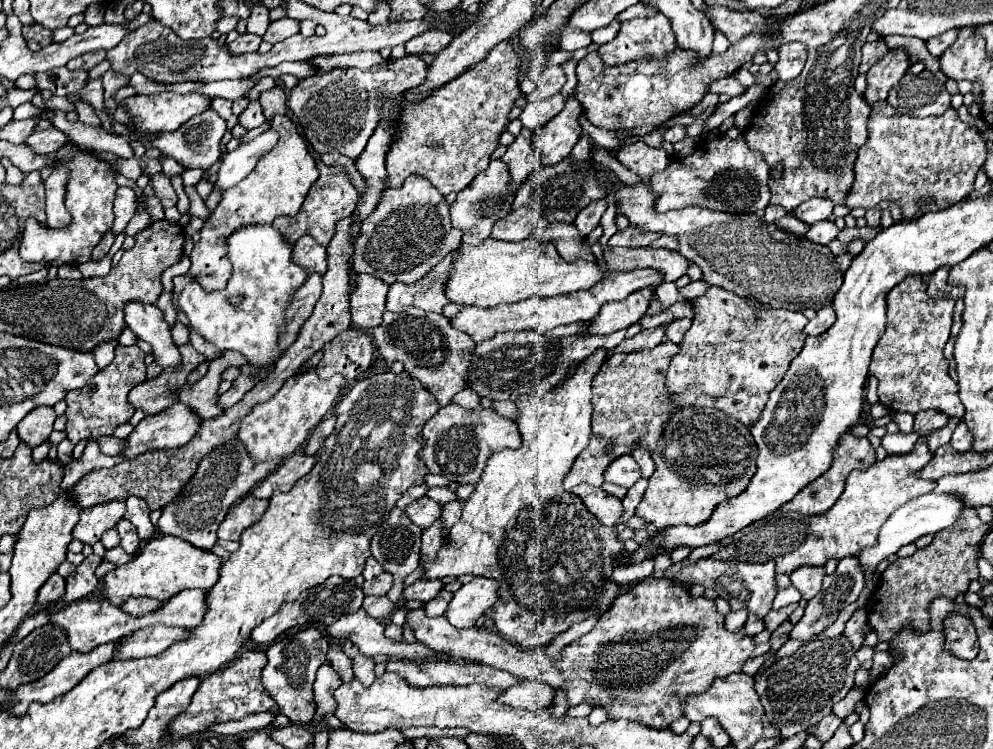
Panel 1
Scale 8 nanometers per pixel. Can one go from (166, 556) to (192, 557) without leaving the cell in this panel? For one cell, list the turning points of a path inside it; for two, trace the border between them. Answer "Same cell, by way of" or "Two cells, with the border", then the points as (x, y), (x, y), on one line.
Same cell, by way of (180, 565)

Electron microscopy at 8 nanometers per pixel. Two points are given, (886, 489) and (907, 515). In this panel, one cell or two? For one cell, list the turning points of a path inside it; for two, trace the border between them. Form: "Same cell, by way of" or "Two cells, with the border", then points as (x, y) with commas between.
Two cells, with the border (858, 556), (864, 548), (875, 546), (878, 543), (880, 528), (898, 508), (905, 506), (910, 500), (915, 500), (917, 497), (935, 491)

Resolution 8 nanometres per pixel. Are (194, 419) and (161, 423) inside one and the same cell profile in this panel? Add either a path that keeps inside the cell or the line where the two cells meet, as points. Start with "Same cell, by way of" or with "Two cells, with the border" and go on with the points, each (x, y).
Same cell, by way of (178, 421)

